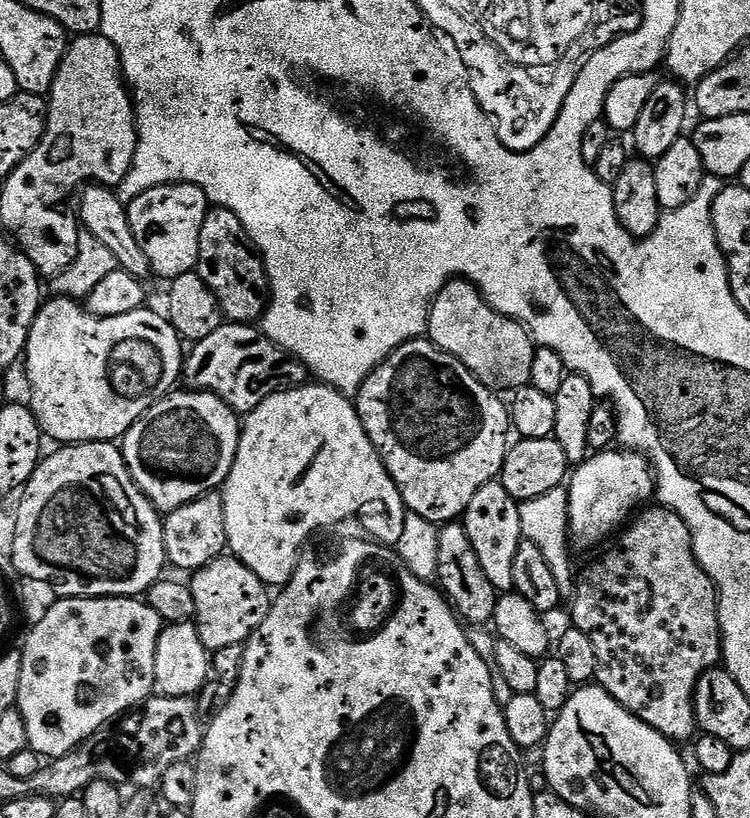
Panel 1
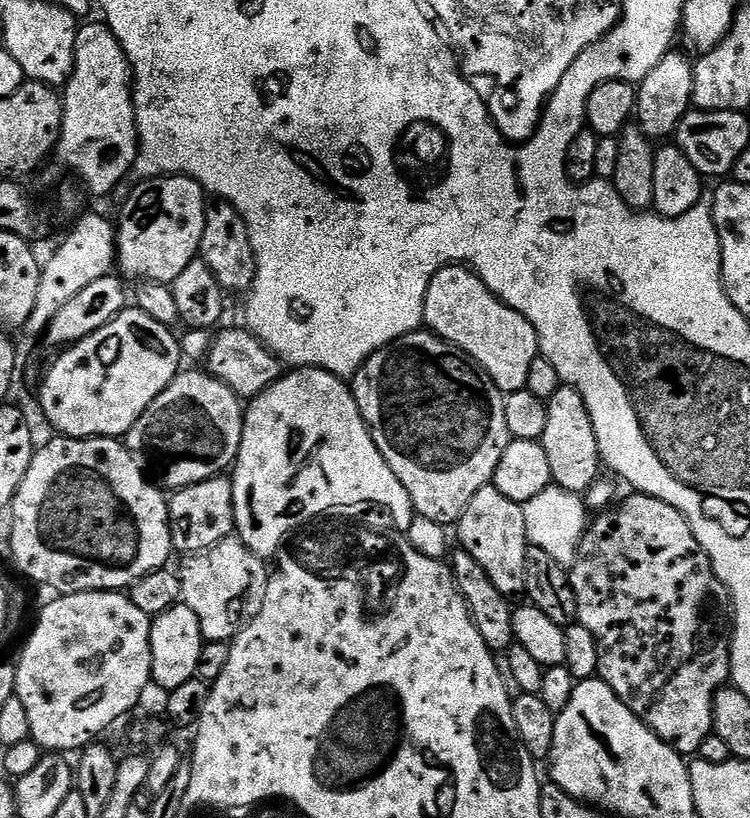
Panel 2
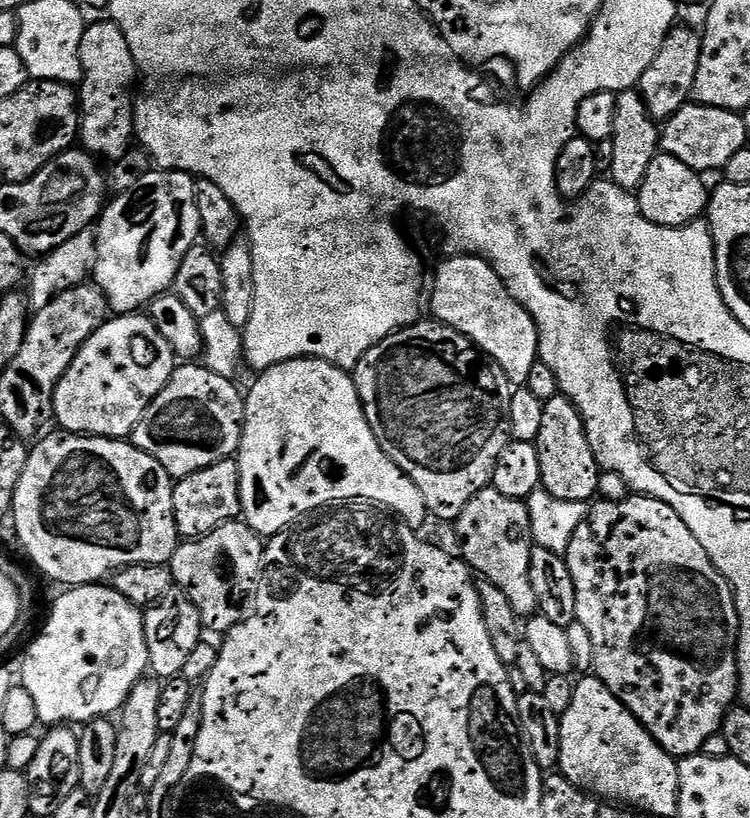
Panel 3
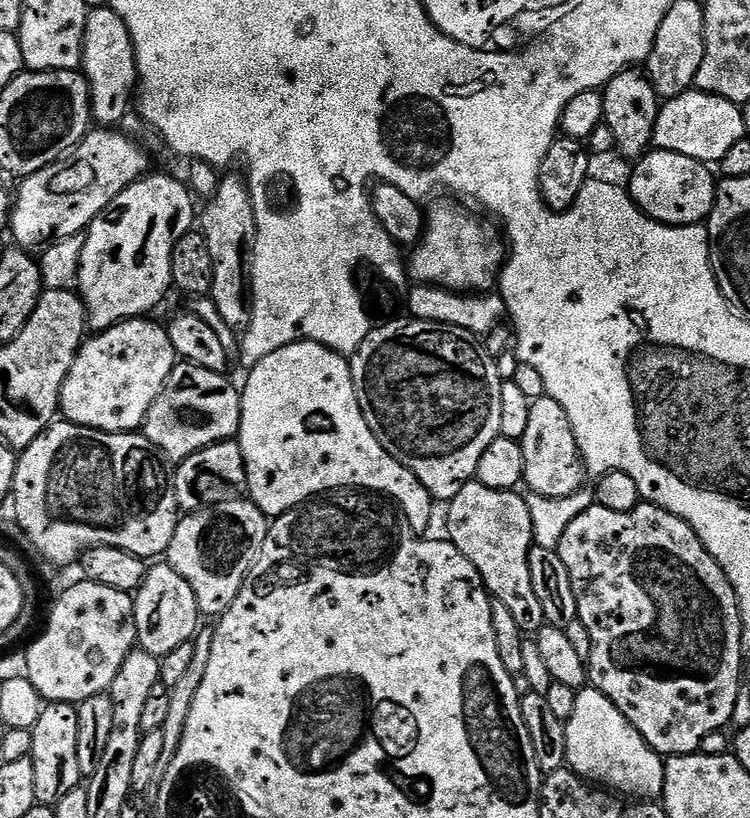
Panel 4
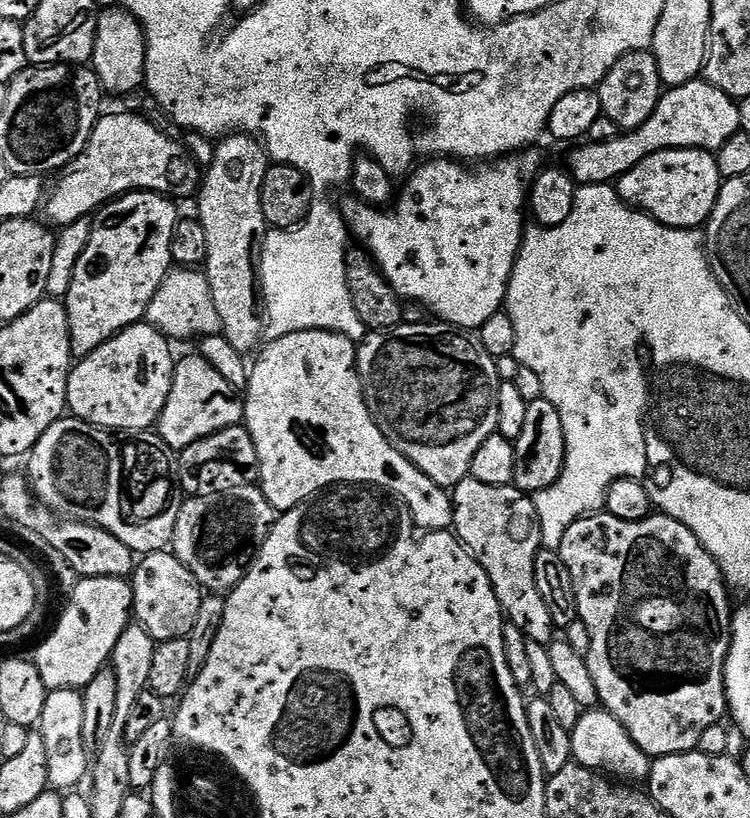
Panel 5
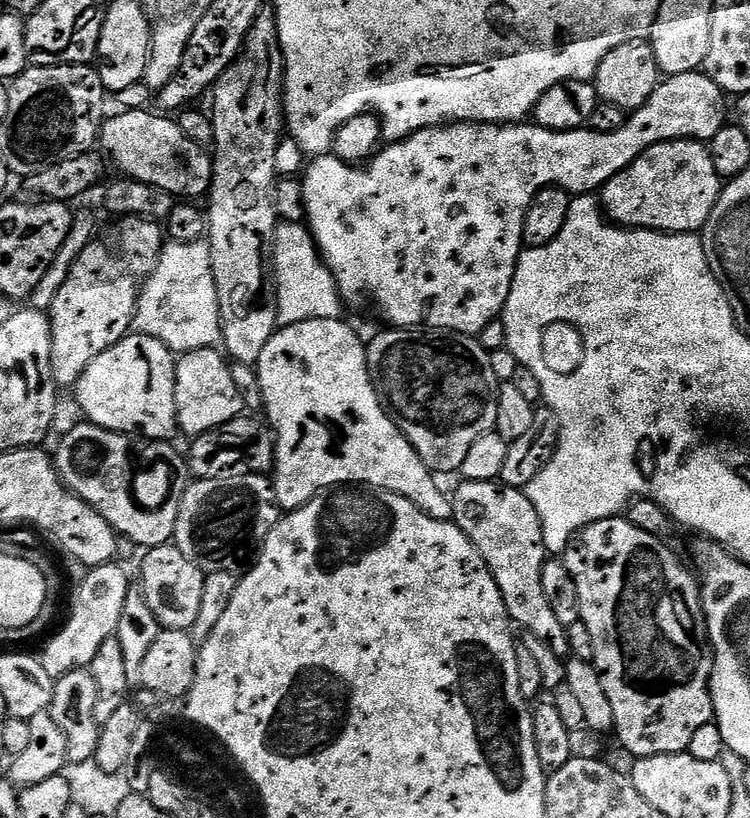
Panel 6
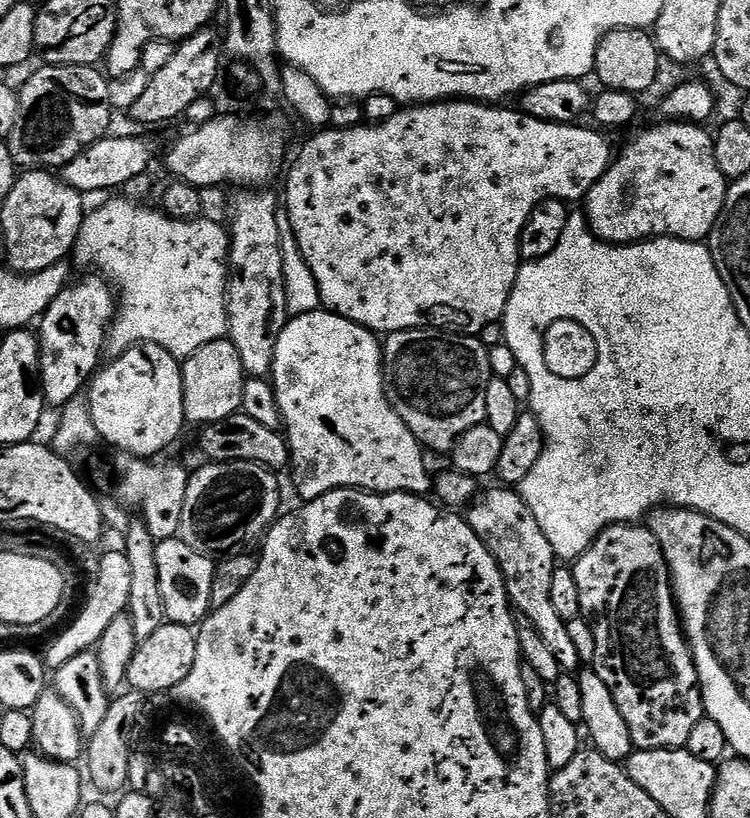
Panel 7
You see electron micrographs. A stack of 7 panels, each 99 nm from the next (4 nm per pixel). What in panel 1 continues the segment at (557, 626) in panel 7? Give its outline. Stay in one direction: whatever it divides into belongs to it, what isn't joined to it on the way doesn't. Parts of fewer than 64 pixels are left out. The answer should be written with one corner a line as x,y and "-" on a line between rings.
499,479
486,482
474,498
470,498
470,506
466,506
462,523
466,534
470,534
470,542
474,545
474,554
478,554
478,563
486,573
486,578
495,586
497,593
508,594
514,589
514,557
518,554
518,546
522,539
522,518
520,504
502,486

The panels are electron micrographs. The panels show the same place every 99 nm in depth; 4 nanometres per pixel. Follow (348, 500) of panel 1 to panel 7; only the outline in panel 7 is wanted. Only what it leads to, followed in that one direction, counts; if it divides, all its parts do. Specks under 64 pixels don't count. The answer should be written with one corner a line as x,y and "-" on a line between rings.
317,310
301,316
292,316
284,325
282,334
278,334
276,339
270,383
273,390
276,391
282,428
288,441
292,484
296,487
297,494
301,496
299,498
301,501
317,500
322,494
333,492
336,488
359,488
366,492
413,491
422,492
427,496
433,491
433,477
431,475
428,477
428,468
424,465
425,449
417,442
412,431
406,426
406,422
402,422
402,418
392,409
392,404
388,401
384,382
384,353
377,333
371,332
369,328
363,328
361,324
355,324
342,318
337,312

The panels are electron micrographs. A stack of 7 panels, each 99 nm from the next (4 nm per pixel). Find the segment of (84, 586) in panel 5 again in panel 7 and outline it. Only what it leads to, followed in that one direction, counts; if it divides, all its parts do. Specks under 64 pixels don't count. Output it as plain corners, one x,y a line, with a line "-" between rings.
123,550
108,552
101,558
100,565
88,584
88,593
84,596
84,609
77,614
76,621
49,646
48,656
46,655
47,667
52,670
61,668
63,664
70,662
70,658
74,658
74,654
95,649
106,631
106,626
110,626
114,618
125,613
129,598
130,562

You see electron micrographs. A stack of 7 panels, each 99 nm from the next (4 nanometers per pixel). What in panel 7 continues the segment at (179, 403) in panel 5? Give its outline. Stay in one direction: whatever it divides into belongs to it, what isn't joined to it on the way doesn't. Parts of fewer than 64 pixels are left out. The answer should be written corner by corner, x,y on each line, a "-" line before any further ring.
215,340
183,361
184,369
184,419
189,425
207,426
222,422
222,418
237,415
242,409
242,386
246,373
242,358
231,340

